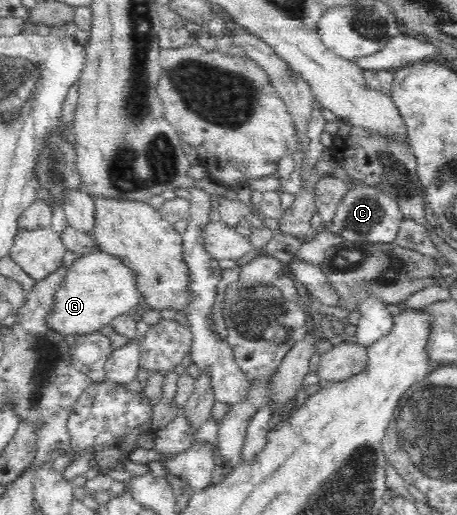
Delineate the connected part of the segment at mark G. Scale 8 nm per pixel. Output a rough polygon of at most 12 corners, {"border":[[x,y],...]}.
{"border":[[101,250],[75,259],[46,326],[62,338],[132,312],[133,273]]}

